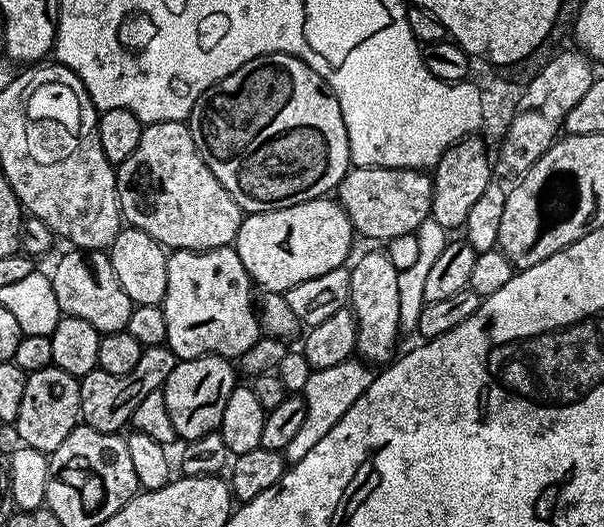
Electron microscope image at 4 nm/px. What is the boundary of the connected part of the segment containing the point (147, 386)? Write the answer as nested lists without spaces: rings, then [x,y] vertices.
[[[168,345],[160,347],[146,347],[139,357],[139,365],[131,369],[131,373],[116,375],[103,370],[92,371],[80,376],[81,384],[81,413],[80,422],[91,429],[99,429],[103,433],[112,435],[120,432],[121,426],[132,420],[135,408],[147,393],[164,388],[165,379],[171,377],[171,369],[179,362],[173,350]]]

